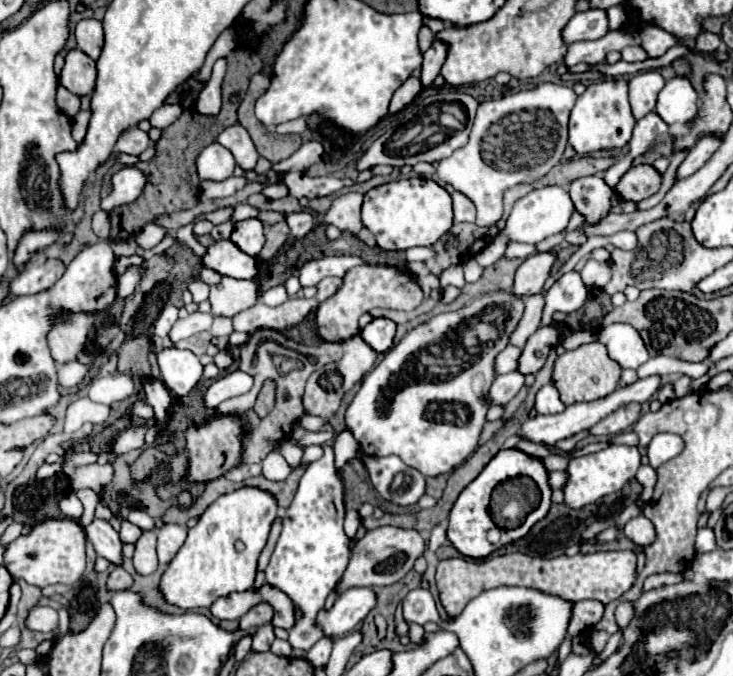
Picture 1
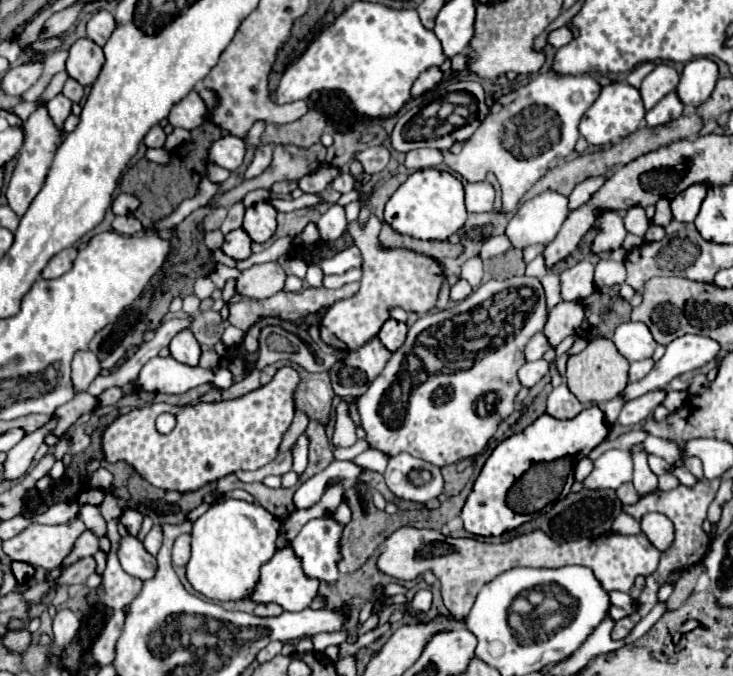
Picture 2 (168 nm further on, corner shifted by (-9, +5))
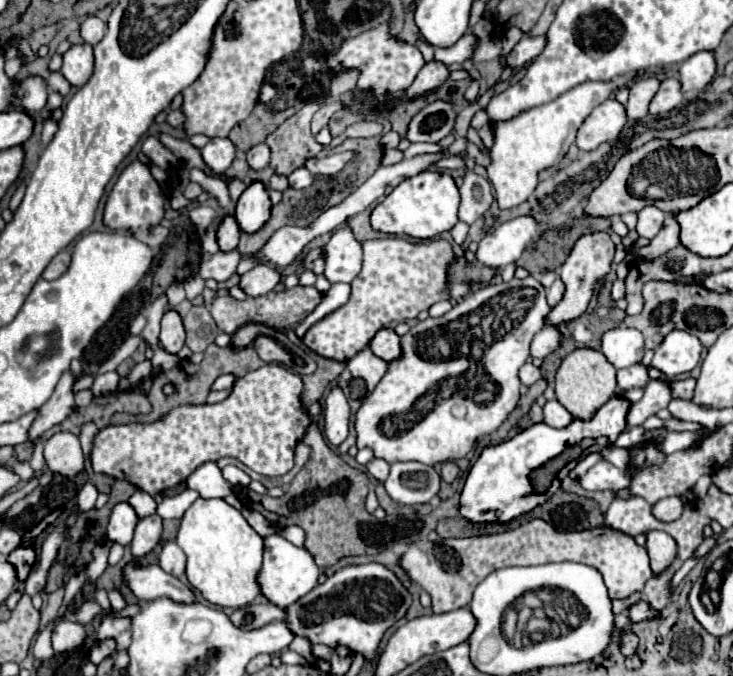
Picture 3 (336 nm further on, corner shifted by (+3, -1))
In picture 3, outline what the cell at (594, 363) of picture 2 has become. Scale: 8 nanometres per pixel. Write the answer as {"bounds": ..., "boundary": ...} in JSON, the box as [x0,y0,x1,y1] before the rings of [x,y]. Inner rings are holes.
{"bounds":[556,348,616,420],"boundary":[[[580,348],[570,352],[556,372],[556,400],[578,420],[590,420],[600,406],[616,394],[616,368],[598,350]]]}

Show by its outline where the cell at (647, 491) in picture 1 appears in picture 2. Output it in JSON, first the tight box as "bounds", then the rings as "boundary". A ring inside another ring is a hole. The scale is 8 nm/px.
{"bounds":[632,444,658,496],"boundary":[[[640,444],[632,446],[632,458],[634,458],[634,480],[632,480],[634,488],[642,496],[654,492],[658,486],[658,476],[650,470],[646,462],[646,454],[640,450]]]}

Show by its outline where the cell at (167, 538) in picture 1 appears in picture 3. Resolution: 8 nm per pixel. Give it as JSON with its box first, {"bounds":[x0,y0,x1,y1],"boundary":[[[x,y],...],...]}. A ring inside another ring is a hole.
{"bounds":[160,542,186,578],"boundary":[[[166,542],[162,552],[160,552],[160,568],[176,578],[180,578],[186,570],[186,556],[182,548],[176,542]]]}

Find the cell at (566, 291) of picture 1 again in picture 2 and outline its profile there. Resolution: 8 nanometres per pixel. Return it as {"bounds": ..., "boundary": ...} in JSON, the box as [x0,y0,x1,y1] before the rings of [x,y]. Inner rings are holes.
{"bounds":[560,260,594,302],"boundary":[[[582,260],[576,266],[564,270],[560,274],[562,300],[566,300],[566,302],[586,300],[594,292],[592,272],[594,272],[594,266],[588,260]]]}

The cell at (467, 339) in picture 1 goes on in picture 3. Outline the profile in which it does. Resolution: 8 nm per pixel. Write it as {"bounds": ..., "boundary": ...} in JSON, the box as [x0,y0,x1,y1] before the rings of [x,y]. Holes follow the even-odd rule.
{"bounds":[356,276,550,466],"boundary":[[[526,276],[524,280],[516,280],[516,278],[514,278],[514,280],[502,282],[502,284],[486,284],[486,286],[482,286],[480,290],[472,292],[470,296],[466,296],[462,302],[458,302],[458,304],[456,304],[448,314],[444,314],[442,318],[426,318],[426,320],[414,324],[414,326],[410,328],[410,332],[402,336],[402,348],[404,348],[404,352],[402,352],[400,360],[392,360],[392,362],[390,362],[390,368],[388,368],[386,376],[380,380],[380,384],[376,386],[376,390],[370,392],[370,394],[362,400],[362,406],[360,406],[360,410],[356,412],[356,432],[358,432],[358,442],[356,442],[356,446],[358,446],[358,448],[372,448],[376,458],[382,458],[382,460],[386,460],[386,462],[390,462],[390,464],[392,464],[392,462],[416,460],[416,462],[434,466],[434,464],[442,464],[442,462],[448,462],[448,460],[460,460],[460,458],[464,458],[464,456],[474,448],[474,444],[476,444],[478,438],[496,432],[496,430],[502,426],[502,422],[508,418],[508,414],[516,408],[518,398],[520,398],[520,386],[522,386],[522,382],[520,382],[520,378],[518,378],[518,370],[520,370],[520,366],[526,362],[526,358],[530,356],[530,342],[532,342],[534,334],[540,332],[540,328],[544,328],[548,312],[550,312],[550,306],[548,306],[548,302],[546,302],[546,288],[544,288],[534,276]],[[456,322],[466,322],[466,324],[468,324],[468,328],[470,328],[472,334],[470,334],[470,336],[462,336],[462,338],[468,338],[468,342],[466,342],[466,344],[458,344],[458,346],[454,346],[454,348],[444,348],[444,350],[440,350],[440,348],[438,348],[438,332],[440,332],[444,326],[456,324]]]}

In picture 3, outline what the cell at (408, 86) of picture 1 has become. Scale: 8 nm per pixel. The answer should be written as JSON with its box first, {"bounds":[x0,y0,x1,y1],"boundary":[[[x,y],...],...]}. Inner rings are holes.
{"bounds":[406,60,450,98],"boundary":[[[436,60],[426,62],[424,68],[418,72],[414,84],[406,90],[406,94],[408,94],[408,98],[416,98],[420,94],[436,90],[438,86],[442,86],[448,80],[448,76],[450,76],[450,70],[446,64],[436,62]]]}

